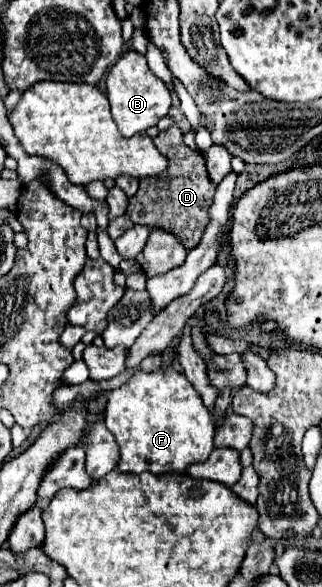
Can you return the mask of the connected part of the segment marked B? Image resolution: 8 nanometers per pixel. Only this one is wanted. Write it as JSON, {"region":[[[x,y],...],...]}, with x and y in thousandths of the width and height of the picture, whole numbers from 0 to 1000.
{"region":[[[416,83],[379,94],[373,104],[342,118],[329,131],[329,162],[348,179],[354,206],[385,233],[410,233],[416,227],[453,223],[460,216],[484,213],[491,203],[509,199],[534,179],[534,165],[509,138],[466,121],[453,97]]]}

